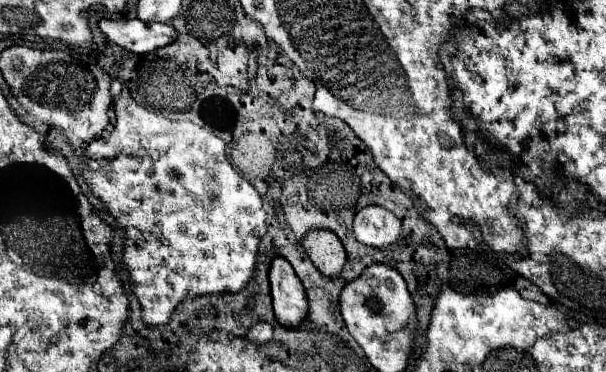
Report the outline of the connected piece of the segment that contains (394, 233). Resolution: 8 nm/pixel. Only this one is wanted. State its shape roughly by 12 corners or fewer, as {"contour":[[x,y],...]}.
{"contour":[[366,206],[354,218],[356,240],[372,248],[398,242],[402,222]]}

